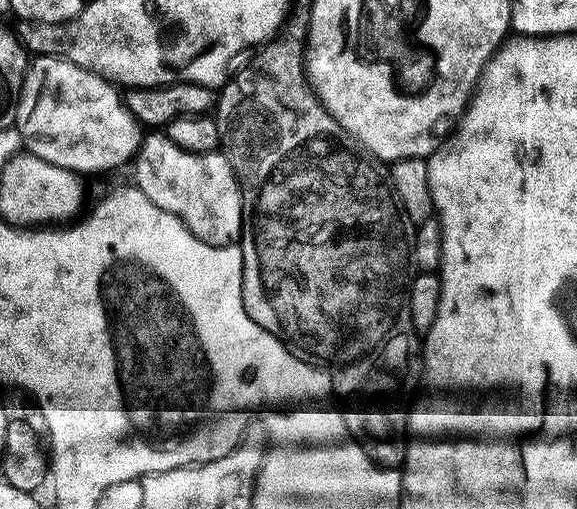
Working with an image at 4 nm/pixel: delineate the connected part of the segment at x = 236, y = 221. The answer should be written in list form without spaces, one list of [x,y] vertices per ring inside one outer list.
[[[152,130],[141,139],[140,148],[137,149],[134,157],[135,164],[135,187],[140,188],[142,194],[146,194],[146,198],[150,198],[150,202],[154,202],[154,206],[178,217],[199,240],[218,245],[239,241],[240,228],[244,224],[242,222],[240,184],[236,181],[236,172],[223,151],[187,152],[174,142],[170,142],[170,138],[163,131]]]

